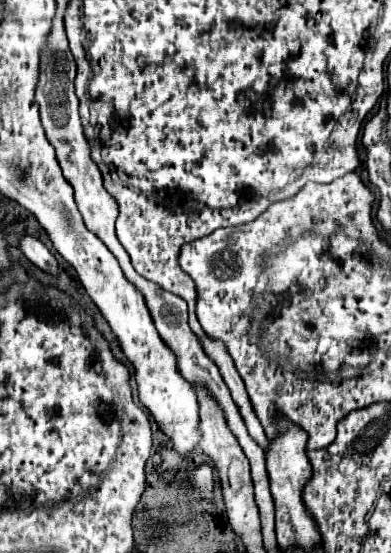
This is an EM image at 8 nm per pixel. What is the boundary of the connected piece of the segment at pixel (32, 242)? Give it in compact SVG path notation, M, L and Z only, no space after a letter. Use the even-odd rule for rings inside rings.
M25 235L21 237L19 241L19 247L23 251L23 255L33 263L37 265L39 269L55 275L57 273L57 261L55 257L49 253L49 249L37 239L37 237L31 237L31 235Z

